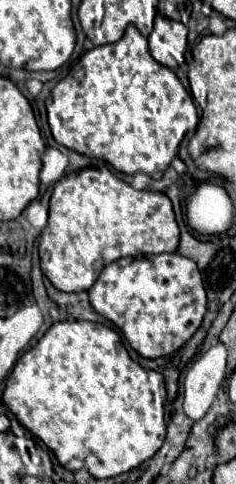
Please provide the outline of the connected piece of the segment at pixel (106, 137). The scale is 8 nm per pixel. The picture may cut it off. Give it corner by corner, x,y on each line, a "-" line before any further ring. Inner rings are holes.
128,26
126,34
118,42
88,50
80,58
80,62
68,72
68,76
52,88
50,98
46,100
46,110
52,136
58,144
84,156
102,158
118,172
144,172
150,178
162,178
172,158
178,156
178,146
182,138
189,130
198,126
198,111
192,96
186,92
172,70
160,66
150,56
148,40
134,26

